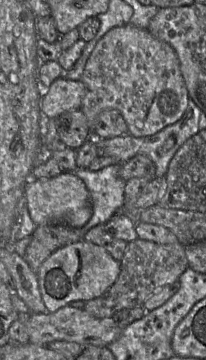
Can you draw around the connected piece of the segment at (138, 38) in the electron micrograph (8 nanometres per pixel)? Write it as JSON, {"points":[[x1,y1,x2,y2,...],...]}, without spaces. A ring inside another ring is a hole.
{"points":[[131,24,115,27,103,36,91,53,80,80,85,87,85,95,80,109,85,114,92,133,92,137,76,151,76,164,82,169,88,169,99,156,93,130,97,117,102,111,118,110,127,123,129,134,134,137,144,137,154,135,179,121,186,112,190,100,181,73,179,58,174,48,154,37,147,29,141,29]]}

